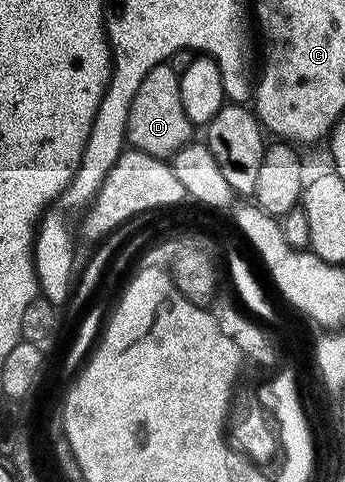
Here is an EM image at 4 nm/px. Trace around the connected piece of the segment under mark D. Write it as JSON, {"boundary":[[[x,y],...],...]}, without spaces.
{"boundary":[[[163,63],[152,67],[152,71],[144,75],[144,83],[140,83],[136,99],[132,99],[126,124],[126,139],[133,148],[163,159],[173,158],[175,153],[192,141],[192,126],[188,115],[184,115],[184,103],[180,103],[180,73],[172,66],[173,64]]]}

